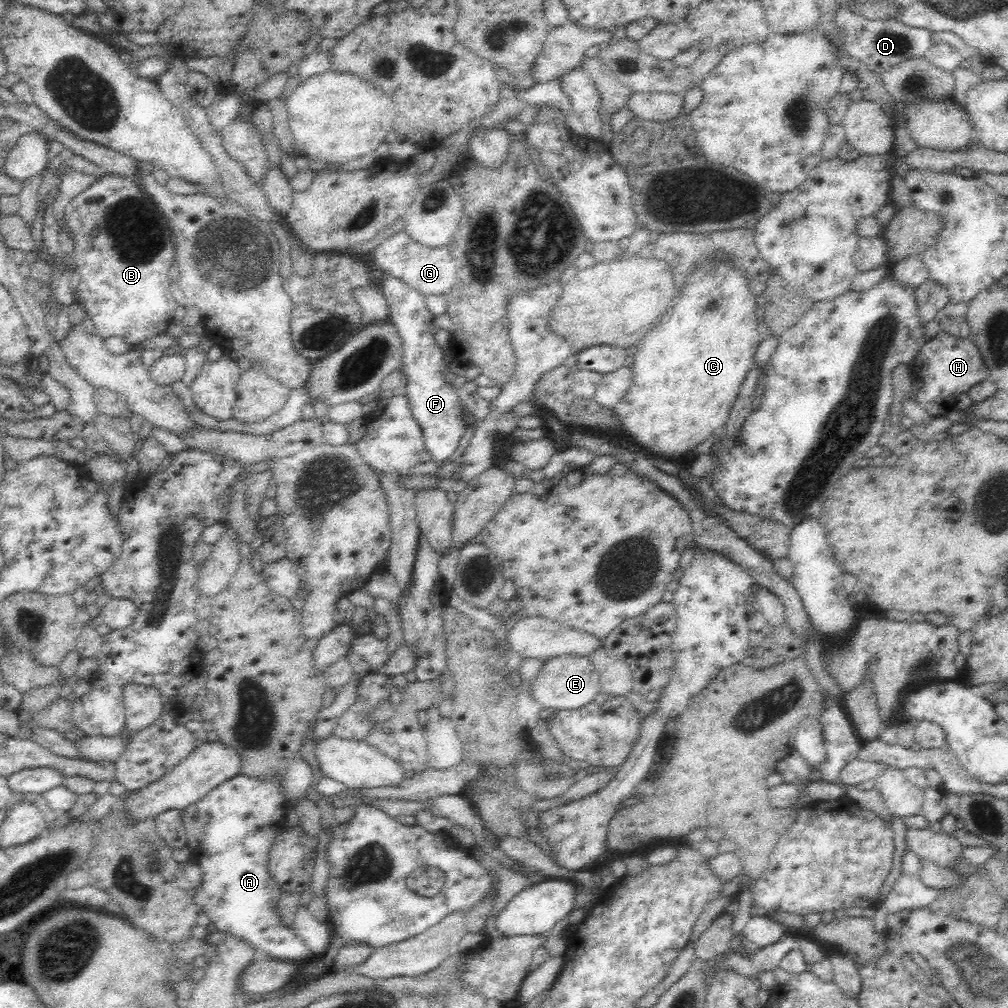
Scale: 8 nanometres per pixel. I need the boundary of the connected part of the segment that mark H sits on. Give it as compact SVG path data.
M942 332L924 344L909 367L916 377L925 382L925 387L914 395L916 402L920 403L932 418L951 411L959 393L966 392L972 386L990 378L990 371L979 349L969 339L956 339Z

